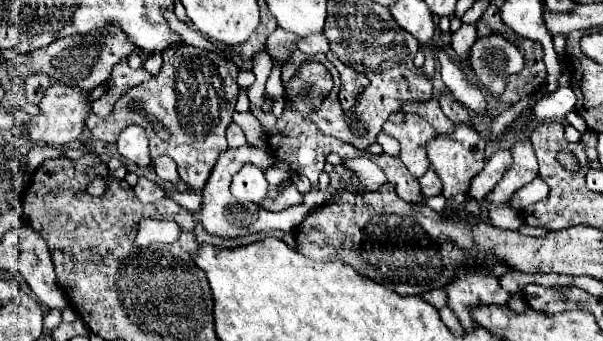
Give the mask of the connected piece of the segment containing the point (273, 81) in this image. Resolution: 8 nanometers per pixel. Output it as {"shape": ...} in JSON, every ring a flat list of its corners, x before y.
{"shape":[[277,62,274,63,265,86,265,96,272,100,272,95,284,95,281,80,281,65]]}

